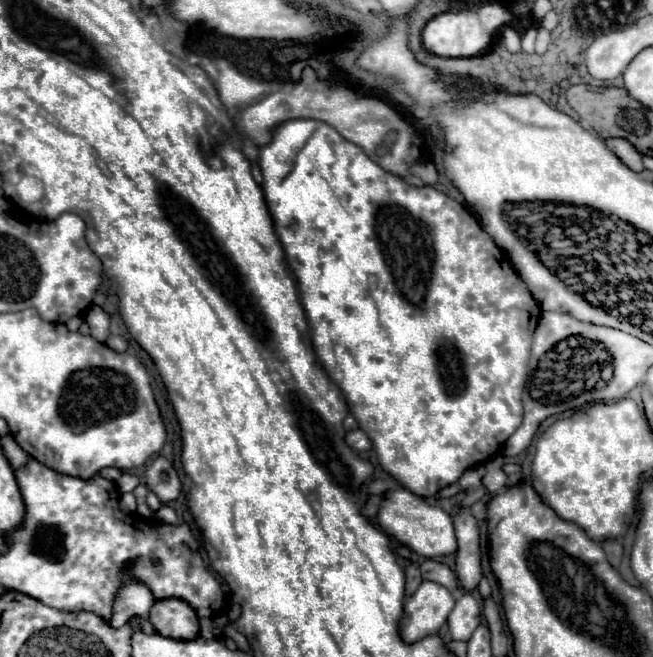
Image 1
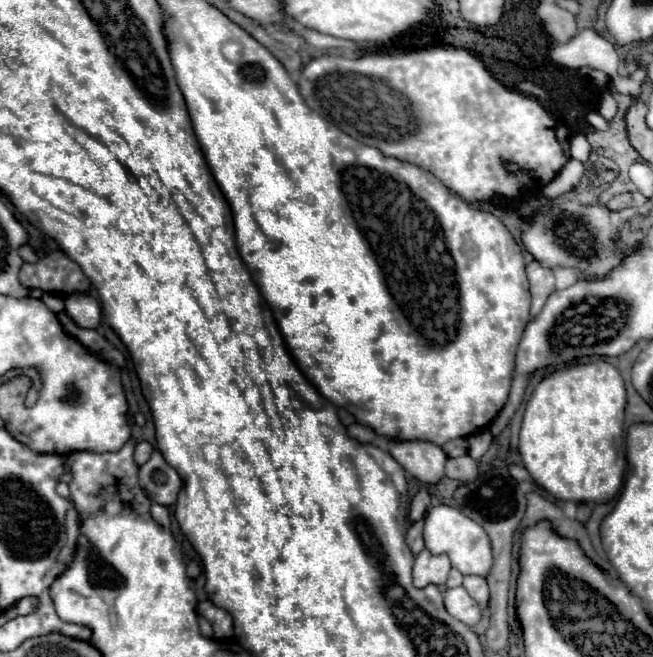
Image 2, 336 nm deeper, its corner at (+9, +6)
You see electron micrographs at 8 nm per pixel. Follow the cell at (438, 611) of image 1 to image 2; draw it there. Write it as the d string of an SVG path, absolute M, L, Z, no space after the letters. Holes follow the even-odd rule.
M426 548L416 556L414 562L414 586L424 588L428 584L444 584L450 572L448 556L434 556Z

